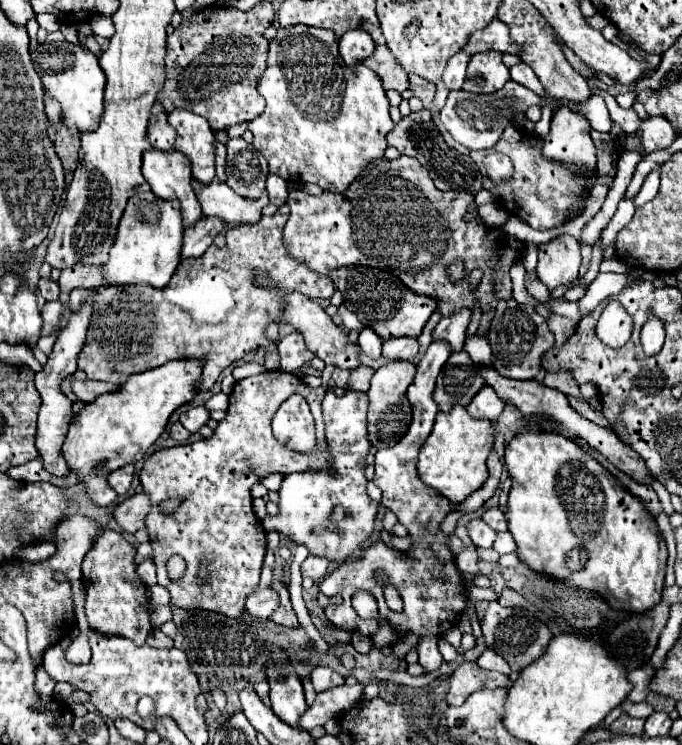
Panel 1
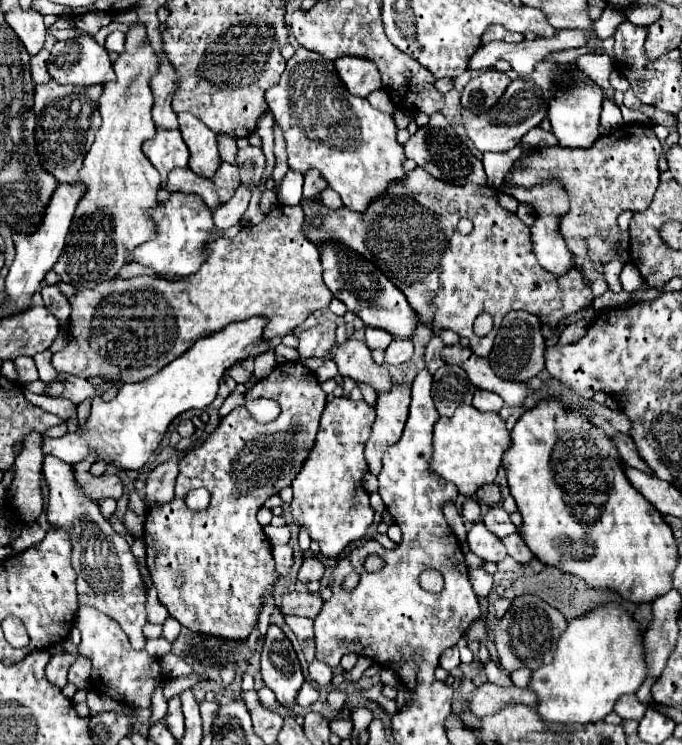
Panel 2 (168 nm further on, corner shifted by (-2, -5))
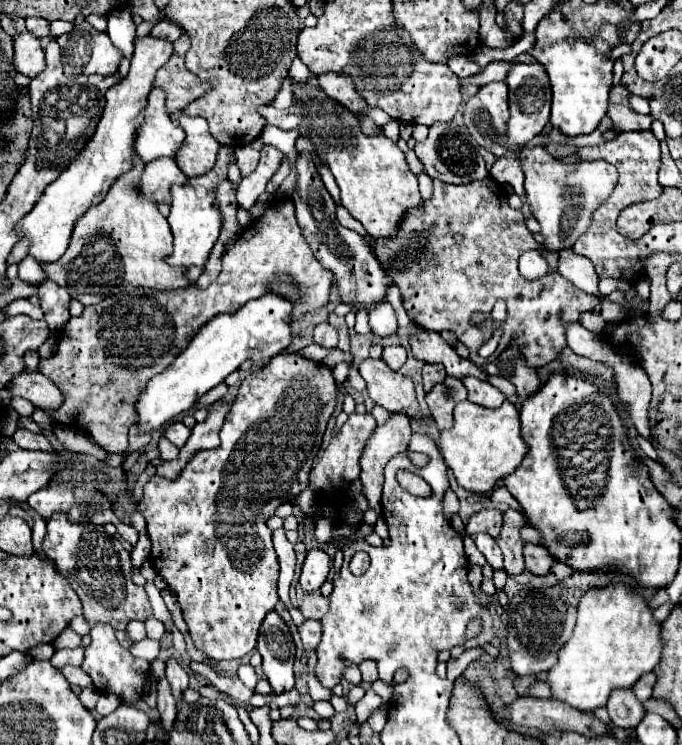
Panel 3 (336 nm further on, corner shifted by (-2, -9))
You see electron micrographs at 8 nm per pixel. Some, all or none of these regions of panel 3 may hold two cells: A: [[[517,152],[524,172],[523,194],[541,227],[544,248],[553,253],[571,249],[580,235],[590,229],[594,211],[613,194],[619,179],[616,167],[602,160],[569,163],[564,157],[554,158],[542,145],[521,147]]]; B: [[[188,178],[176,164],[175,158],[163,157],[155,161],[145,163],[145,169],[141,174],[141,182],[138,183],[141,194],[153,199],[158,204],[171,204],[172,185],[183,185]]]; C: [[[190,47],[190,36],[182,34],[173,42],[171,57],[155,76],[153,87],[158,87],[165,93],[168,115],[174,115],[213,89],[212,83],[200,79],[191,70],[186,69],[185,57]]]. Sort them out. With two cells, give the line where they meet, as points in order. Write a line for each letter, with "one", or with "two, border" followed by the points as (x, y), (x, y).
A: one
B: one
C: one

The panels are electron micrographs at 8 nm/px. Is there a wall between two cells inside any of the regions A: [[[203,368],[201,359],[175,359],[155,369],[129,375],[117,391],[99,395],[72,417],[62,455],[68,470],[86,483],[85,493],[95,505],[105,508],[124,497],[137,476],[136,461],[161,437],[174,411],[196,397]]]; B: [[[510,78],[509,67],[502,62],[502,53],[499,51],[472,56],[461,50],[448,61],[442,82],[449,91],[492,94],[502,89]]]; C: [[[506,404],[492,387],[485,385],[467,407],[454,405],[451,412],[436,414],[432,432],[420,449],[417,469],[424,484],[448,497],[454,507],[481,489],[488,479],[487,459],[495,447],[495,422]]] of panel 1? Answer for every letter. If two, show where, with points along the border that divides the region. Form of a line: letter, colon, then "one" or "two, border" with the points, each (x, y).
A: two, border (133, 464), (129, 463), (116, 468), (105, 479), (107, 484), (120, 498)
B: two, border (472, 56), (466, 66), (462, 89)
C: two, border (466, 407), (467, 412), (471, 416), (489, 419), (494, 423)

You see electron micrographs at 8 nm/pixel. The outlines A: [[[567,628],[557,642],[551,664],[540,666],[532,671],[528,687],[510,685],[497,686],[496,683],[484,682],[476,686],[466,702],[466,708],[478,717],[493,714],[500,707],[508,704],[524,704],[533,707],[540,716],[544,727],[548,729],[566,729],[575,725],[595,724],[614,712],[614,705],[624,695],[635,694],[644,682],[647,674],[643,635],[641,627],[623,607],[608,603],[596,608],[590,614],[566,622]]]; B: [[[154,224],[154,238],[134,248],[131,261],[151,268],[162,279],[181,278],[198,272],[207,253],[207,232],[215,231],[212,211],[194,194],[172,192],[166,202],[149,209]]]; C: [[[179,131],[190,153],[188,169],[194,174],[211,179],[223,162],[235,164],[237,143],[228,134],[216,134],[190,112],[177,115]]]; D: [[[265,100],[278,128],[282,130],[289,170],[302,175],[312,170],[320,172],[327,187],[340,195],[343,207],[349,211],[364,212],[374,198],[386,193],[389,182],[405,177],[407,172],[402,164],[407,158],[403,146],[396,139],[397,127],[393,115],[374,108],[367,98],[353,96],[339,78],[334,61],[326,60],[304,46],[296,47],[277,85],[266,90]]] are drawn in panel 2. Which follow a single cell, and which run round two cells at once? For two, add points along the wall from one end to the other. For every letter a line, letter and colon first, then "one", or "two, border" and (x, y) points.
A: two, border (529, 687), (536, 699), (534, 706)
B: one
C: two, border (217, 135), (216, 146), (219, 157), (223, 161)
D: one

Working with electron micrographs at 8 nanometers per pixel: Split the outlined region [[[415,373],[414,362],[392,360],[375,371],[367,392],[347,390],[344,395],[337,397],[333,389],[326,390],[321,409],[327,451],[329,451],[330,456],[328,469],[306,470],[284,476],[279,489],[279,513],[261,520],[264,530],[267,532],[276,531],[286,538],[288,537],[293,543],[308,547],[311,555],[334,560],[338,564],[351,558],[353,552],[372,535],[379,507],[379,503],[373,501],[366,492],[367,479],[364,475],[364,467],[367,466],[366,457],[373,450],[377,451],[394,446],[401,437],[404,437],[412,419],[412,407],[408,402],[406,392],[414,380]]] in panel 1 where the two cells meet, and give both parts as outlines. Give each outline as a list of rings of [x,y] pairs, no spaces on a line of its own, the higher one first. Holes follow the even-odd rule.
[[[392,360],[375,371],[370,388],[367,390],[369,407],[367,411],[368,440],[374,451],[394,446],[411,423],[412,407],[408,402],[406,392],[412,380],[414,380],[416,366],[414,362],[404,360]]]
[[[333,389],[326,390],[321,409],[325,425],[327,451],[329,451],[330,456],[328,469],[321,471],[306,470],[284,476],[279,489],[279,513],[261,520],[264,530],[267,532],[276,531],[286,538],[288,537],[293,543],[308,547],[311,555],[334,560],[338,564],[342,564],[344,560],[349,560],[353,552],[372,535],[379,503],[368,496],[366,492],[367,479],[364,475],[364,467],[367,466],[366,457],[368,457],[369,452],[373,451],[367,432],[368,407],[367,392],[347,390],[344,395],[337,397]]]

